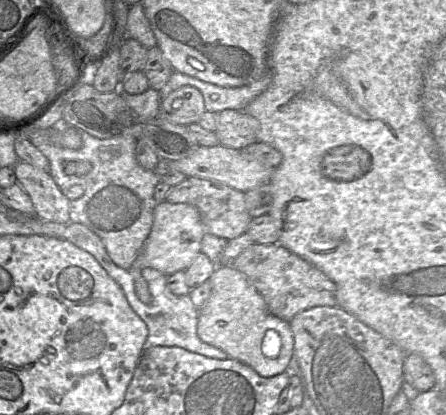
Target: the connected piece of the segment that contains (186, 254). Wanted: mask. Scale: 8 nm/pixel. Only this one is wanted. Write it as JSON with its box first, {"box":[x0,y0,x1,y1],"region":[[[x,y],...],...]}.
{"box":[130,203,205,275],"region":[[[158,203],[154,209],[151,232],[130,268],[142,270],[154,268],[165,275],[185,271],[201,252],[201,241],[205,234],[197,208],[188,203]]]}

